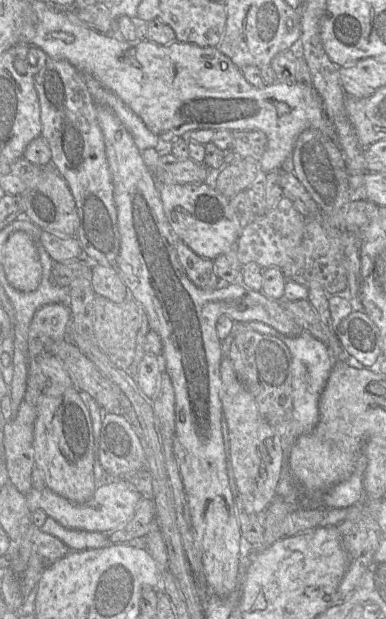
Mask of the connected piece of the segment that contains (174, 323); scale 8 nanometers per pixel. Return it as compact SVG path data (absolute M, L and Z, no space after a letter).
M97 106L96 111L97 121L104 137L117 209L120 249L116 268L129 290L130 298L134 299L143 309L150 330L155 331L161 339L163 369L169 375L175 393L174 453L188 498L194 527L194 539L202 552L204 585L207 584L219 597L227 597L233 592L237 582L242 533L229 483L221 430L223 410L220 364L223 352L216 324L220 316L227 315L236 323L263 322L288 337L297 336L305 330L295 322L291 313L282 306L281 301L270 299L261 291L254 291L246 287L241 281L220 285L211 291L202 290L190 281L177 256L179 238L172 231L166 219L158 183L151 170L144 163L142 152L134 143L132 135L114 113L102 106Z

